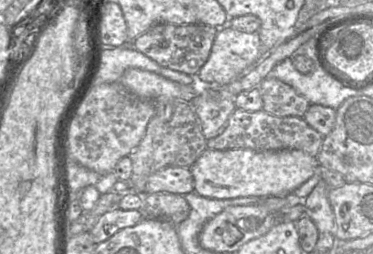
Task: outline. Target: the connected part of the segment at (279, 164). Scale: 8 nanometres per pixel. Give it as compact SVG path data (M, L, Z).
M206 148L190 171L197 194L207 198L232 199L285 196L311 178L319 167L317 157L297 149L256 151Z

